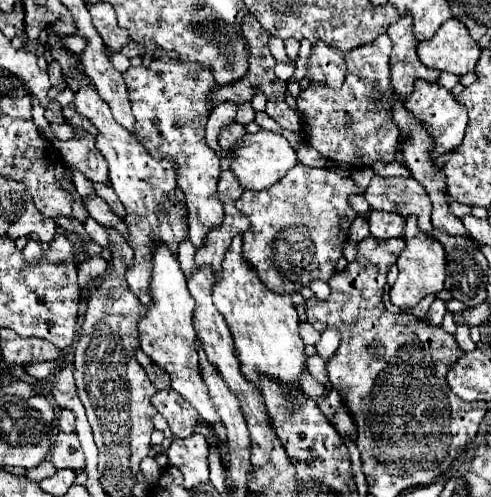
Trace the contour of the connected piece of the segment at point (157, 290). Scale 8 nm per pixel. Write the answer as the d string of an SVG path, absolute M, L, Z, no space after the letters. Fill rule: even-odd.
M156 245L152 257L152 277L150 277L150 295L152 303L146 307L146 317L140 319L140 347L142 351L172 379L172 389L182 395L190 405L200 413L202 421L214 429L218 443L224 445L226 429L210 401L208 387L202 379L196 353L196 331L192 325L192 313L196 309L192 295L186 287L186 277L180 269L178 259L170 253L168 247Z

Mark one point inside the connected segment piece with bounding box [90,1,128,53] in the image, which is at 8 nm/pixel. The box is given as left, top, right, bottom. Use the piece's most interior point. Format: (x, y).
(103, 16)

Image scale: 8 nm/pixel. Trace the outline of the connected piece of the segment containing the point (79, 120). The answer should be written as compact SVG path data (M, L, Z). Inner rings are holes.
M74 105L62 107L62 113L64 113L64 117L66 117L74 127L84 129L84 131L88 131L88 133L92 133L92 135L98 135L98 129L96 129L84 115L80 115L80 113L74 109Z

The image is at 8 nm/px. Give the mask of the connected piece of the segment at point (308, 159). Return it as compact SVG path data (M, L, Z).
M300 145L298 149L298 161L304 163L304 165L310 165L310 167L326 167L326 159L310 145Z

